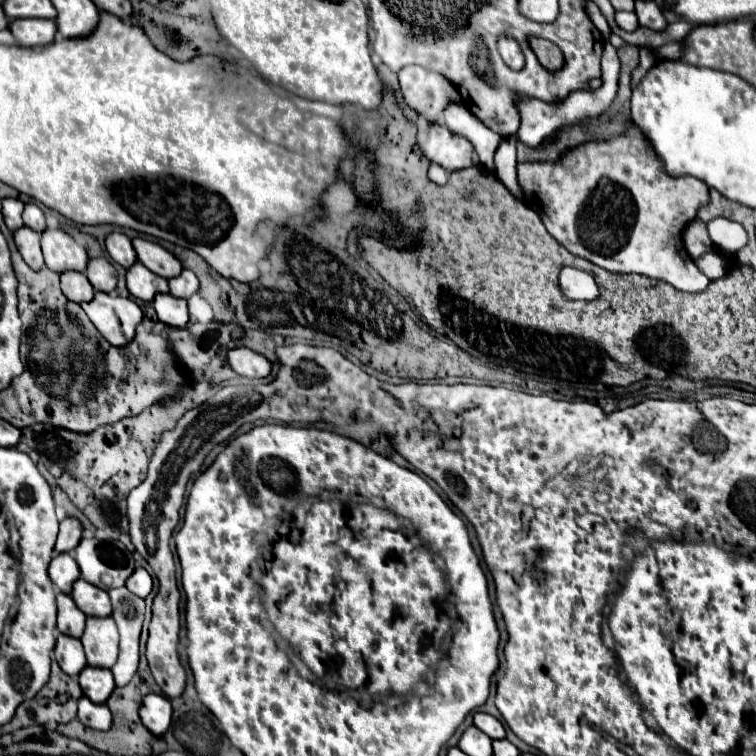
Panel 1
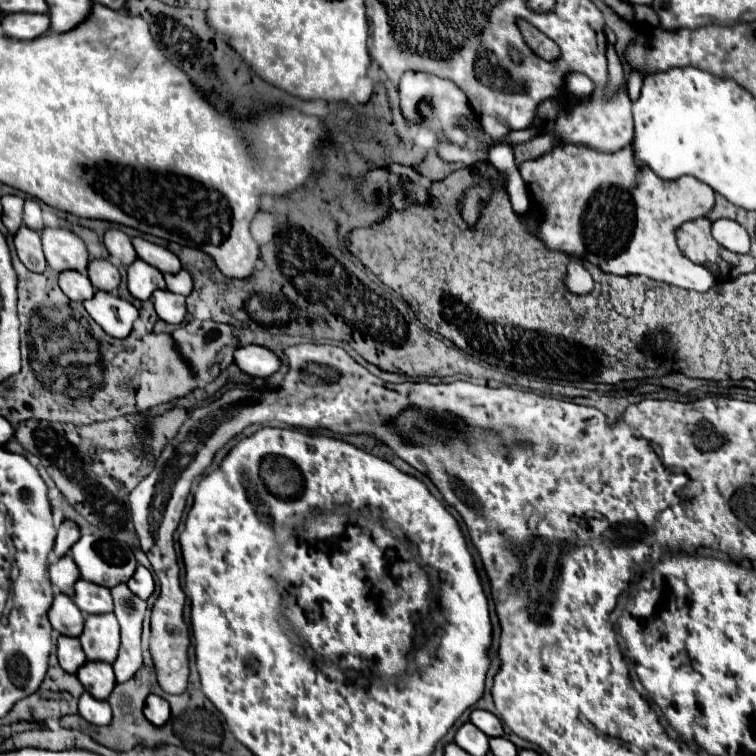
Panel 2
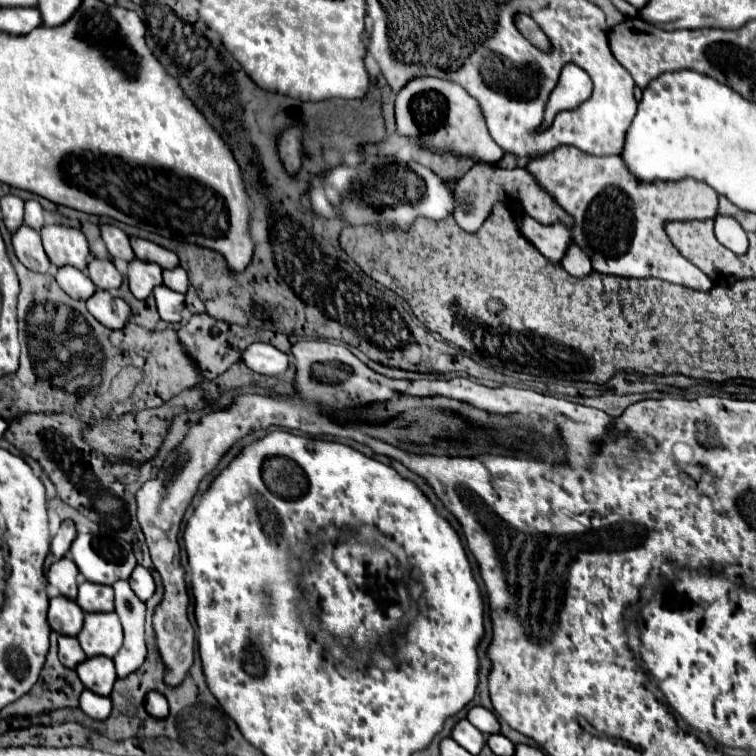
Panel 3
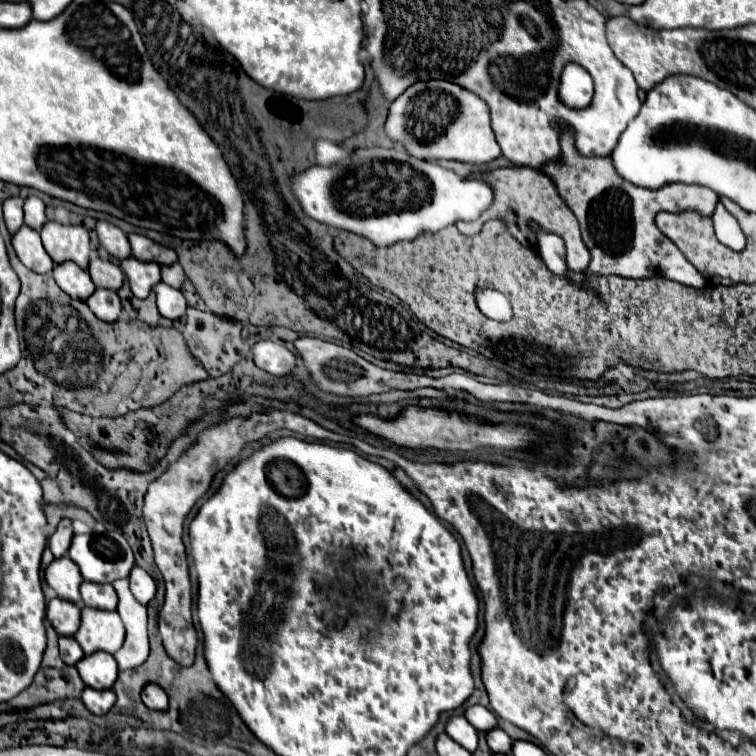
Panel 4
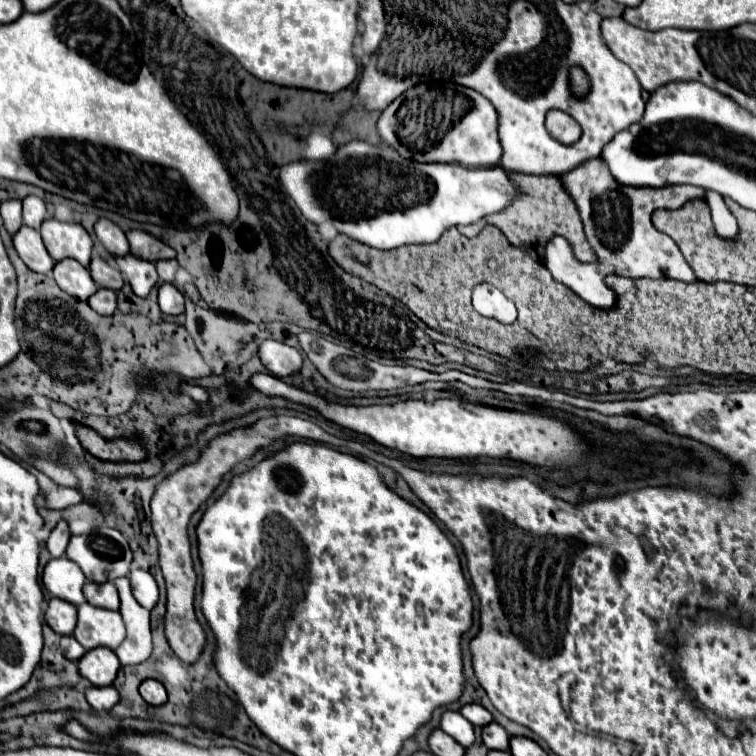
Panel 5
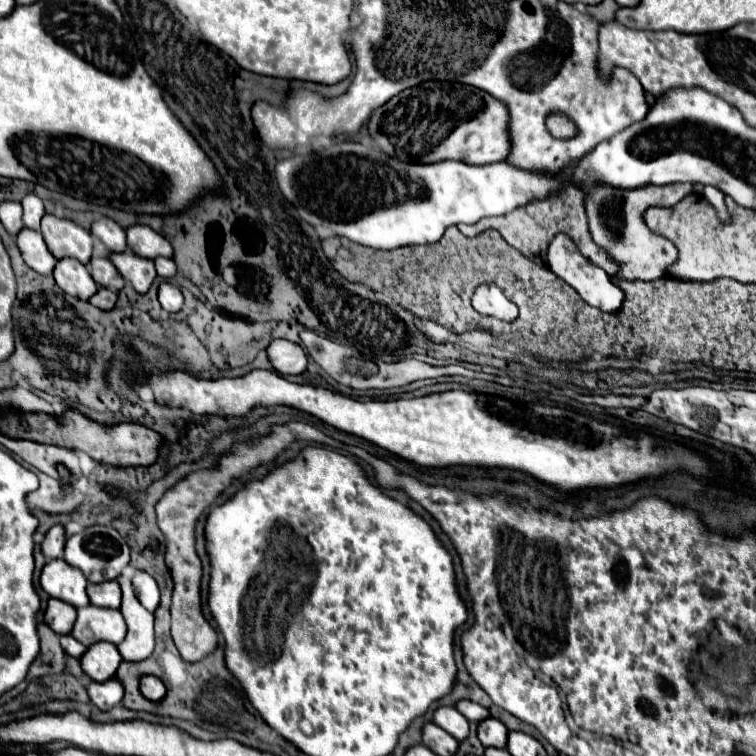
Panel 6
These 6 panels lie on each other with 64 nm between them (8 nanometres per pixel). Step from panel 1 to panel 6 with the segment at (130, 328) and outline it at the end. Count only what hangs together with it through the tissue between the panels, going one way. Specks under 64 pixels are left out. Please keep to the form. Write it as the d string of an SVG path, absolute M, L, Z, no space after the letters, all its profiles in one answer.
M98 288L98 292L90 298L90 304L94 304L100 310L110 310L116 304L116 292L108 290L108 288Z

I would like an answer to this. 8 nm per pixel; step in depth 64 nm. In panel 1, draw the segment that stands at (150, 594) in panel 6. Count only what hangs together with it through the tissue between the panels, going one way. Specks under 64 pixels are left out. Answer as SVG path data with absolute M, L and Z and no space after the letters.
M136 568L134 574L126 580L126 588L140 598L146 598L152 590L152 578L144 568Z

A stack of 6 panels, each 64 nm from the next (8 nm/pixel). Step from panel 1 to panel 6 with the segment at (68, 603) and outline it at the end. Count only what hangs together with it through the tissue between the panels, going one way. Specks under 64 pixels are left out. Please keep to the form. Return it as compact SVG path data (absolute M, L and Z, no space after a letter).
M56 598L48 600L48 608L44 612L44 622L56 634L70 634L74 620L76 620L76 608L72 608L72 604L60 602Z

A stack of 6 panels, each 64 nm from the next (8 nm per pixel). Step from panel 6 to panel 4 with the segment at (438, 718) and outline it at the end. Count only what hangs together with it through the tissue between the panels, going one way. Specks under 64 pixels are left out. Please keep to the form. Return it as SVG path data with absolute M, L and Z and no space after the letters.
M450 716L446 722L446 734L470 752L474 752L478 746L478 732L464 716Z

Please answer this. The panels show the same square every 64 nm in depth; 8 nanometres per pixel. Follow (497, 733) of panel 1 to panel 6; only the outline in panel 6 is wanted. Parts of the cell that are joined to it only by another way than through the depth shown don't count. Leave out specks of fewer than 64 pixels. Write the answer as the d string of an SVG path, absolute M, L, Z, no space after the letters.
M460 700L460 702L456 704L456 710L458 710L460 714L464 714L470 722L480 722L480 720L488 718L488 710L486 710L484 706L472 702L472 700Z

